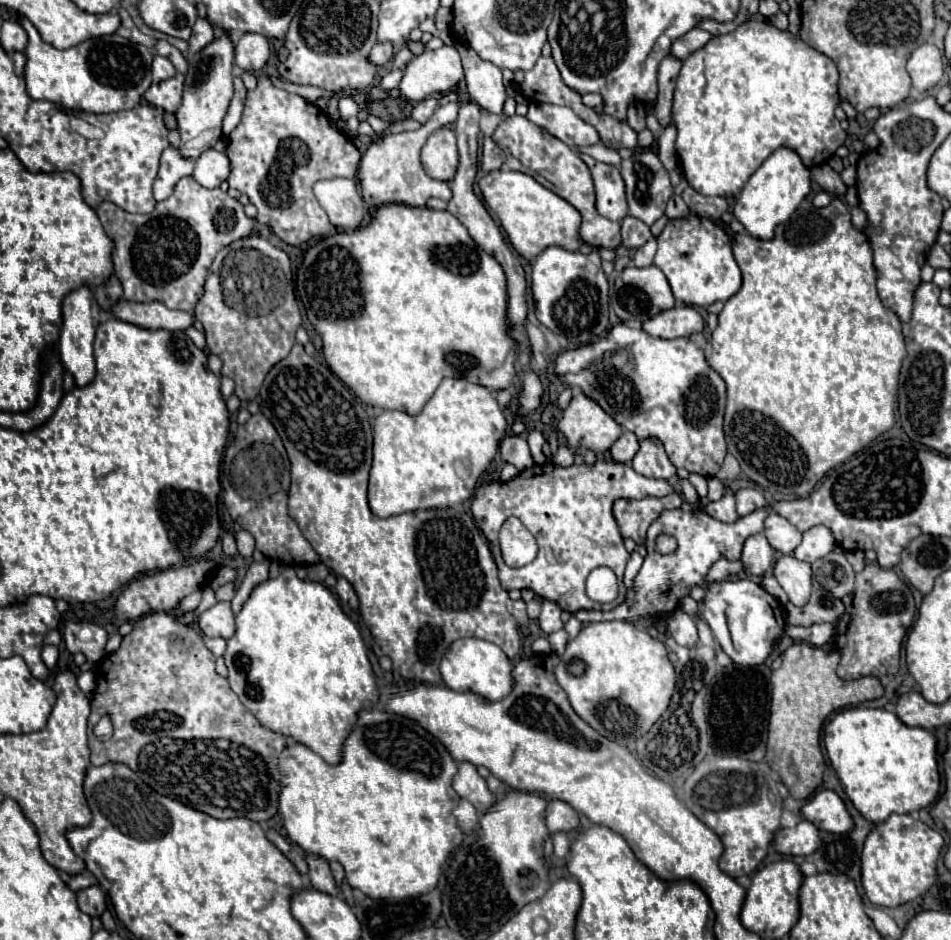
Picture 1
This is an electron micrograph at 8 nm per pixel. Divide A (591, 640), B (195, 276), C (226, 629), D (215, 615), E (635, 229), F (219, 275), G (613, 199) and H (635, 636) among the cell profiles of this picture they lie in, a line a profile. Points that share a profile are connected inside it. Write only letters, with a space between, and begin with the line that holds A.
A H
B
C D
E
F
G

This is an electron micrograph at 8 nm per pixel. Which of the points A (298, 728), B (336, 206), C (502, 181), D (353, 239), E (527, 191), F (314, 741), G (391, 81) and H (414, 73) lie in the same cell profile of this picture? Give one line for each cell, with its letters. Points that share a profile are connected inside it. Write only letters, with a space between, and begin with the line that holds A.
A F
B
C E
D
G
H

